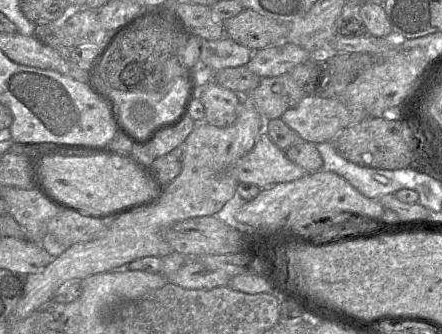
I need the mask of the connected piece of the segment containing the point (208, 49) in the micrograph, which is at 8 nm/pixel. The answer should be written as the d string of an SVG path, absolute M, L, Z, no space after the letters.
M228 37L220 40L202 40L200 61L213 73L223 68L234 68L246 65L252 51Z

